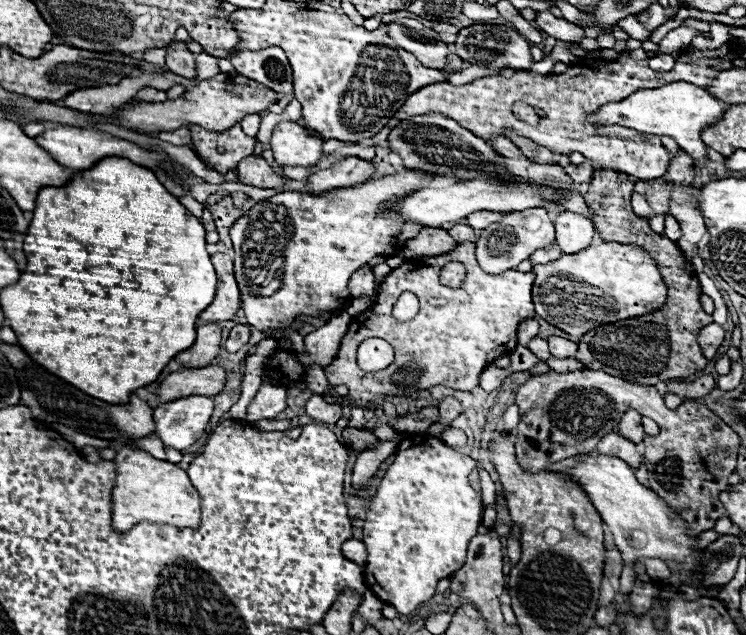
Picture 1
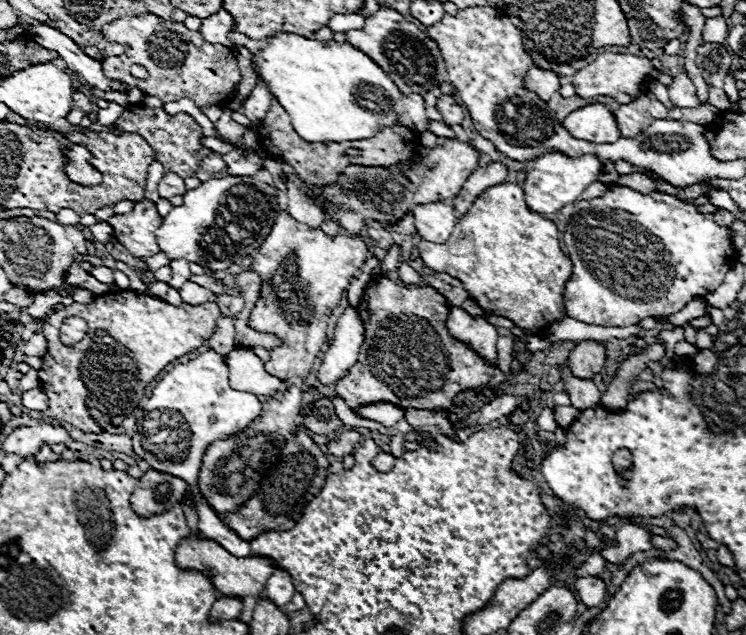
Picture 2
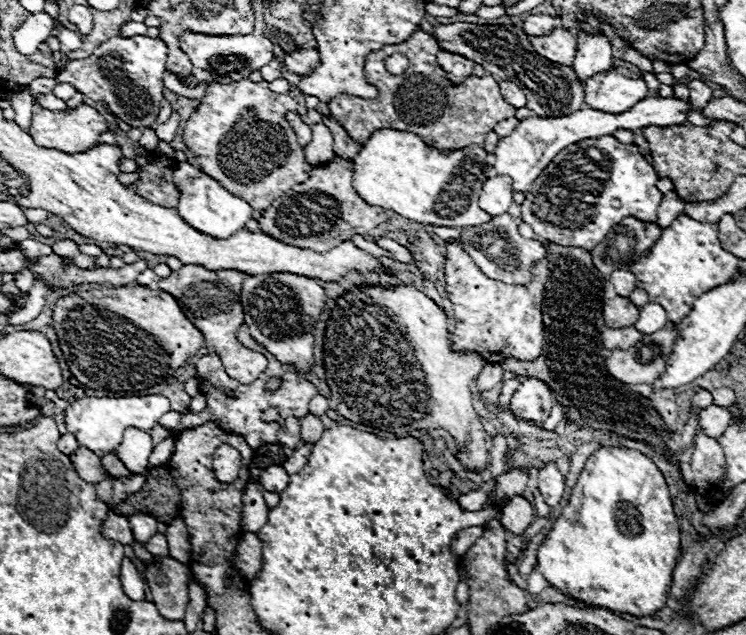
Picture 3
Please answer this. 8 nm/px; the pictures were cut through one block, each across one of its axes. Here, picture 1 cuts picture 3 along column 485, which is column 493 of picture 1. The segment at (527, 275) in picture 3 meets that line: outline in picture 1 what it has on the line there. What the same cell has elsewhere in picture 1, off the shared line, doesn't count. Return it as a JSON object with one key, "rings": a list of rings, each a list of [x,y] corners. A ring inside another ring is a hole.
{"rings":[[[532,208],[532,210],[510,214],[504,220],[490,224],[486,230],[482,230],[480,238],[476,242],[476,258],[478,258],[478,264],[486,272],[492,272],[492,274],[506,272],[506,270],[516,268],[522,260],[530,258],[536,250],[552,246],[554,242],[556,242],[554,224],[550,222],[546,210],[544,208]]]}

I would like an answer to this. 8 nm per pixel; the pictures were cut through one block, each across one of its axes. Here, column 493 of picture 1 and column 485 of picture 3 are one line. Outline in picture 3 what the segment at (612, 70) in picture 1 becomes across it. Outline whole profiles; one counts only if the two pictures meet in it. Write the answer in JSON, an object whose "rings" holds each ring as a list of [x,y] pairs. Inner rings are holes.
{"rings":[[[416,30],[410,40],[402,44],[386,46],[382,50],[370,52],[366,56],[366,78],[378,88],[378,98],[374,100],[344,100],[346,96],[336,96],[330,100],[332,118],[338,120],[346,132],[358,142],[364,144],[374,130],[378,128],[396,128],[420,136],[428,146],[440,150],[458,150],[468,144],[484,144],[484,138],[494,126],[502,120],[508,120],[516,114],[516,108],[508,104],[498,88],[498,82],[488,76],[468,76],[462,84],[452,84],[446,78],[446,72],[434,64],[438,54],[436,40]],[[392,54],[402,54],[408,58],[408,70],[404,74],[390,74],[384,66],[384,60]]]}

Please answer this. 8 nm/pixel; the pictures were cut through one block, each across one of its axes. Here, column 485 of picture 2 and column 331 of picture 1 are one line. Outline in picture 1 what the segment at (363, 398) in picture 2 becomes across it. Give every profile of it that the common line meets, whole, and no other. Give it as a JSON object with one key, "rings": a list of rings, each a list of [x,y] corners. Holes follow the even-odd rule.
{"rings":[[[460,242],[452,252],[434,256],[434,258],[416,258],[416,260],[406,260],[404,266],[394,268],[388,276],[386,276],[386,290],[380,290],[380,298],[376,300],[376,304],[366,310],[364,314],[356,316],[354,322],[350,324],[350,330],[346,332],[346,336],[340,342],[340,350],[336,354],[336,358],[332,360],[332,364],[328,364],[324,368],[326,378],[330,380],[332,386],[340,386],[344,384],[348,388],[348,402],[354,408],[362,408],[366,410],[370,406],[370,402],[374,400],[386,400],[392,394],[410,394],[410,386],[412,386],[412,394],[444,384],[448,388],[456,388],[456,390],[472,390],[474,386],[478,386],[478,378],[484,372],[484,368],[502,354],[512,352],[512,348],[516,348],[516,332],[518,332],[518,324],[530,316],[534,316],[534,306],[532,306],[532,282],[534,282],[534,274],[532,272],[518,272],[518,270],[506,270],[502,274],[488,274],[478,266],[476,260],[476,244],[474,242]],[[408,262],[436,262],[430,266],[410,266]],[[446,262],[464,262],[468,278],[464,280],[464,284],[458,290],[450,290],[446,286],[442,286],[438,282],[438,272]],[[404,292],[414,292],[420,300],[420,312],[416,314],[416,318],[412,318],[410,322],[396,322],[392,318],[392,306],[396,302],[396,298]],[[366,338],[382,338],[386,342],[390,342],[394,346],[396,358],[392,362],[392,366],[380,370],[380,372],[362,372],[356,364],[356,350],[358,344],[364,342]]]}

